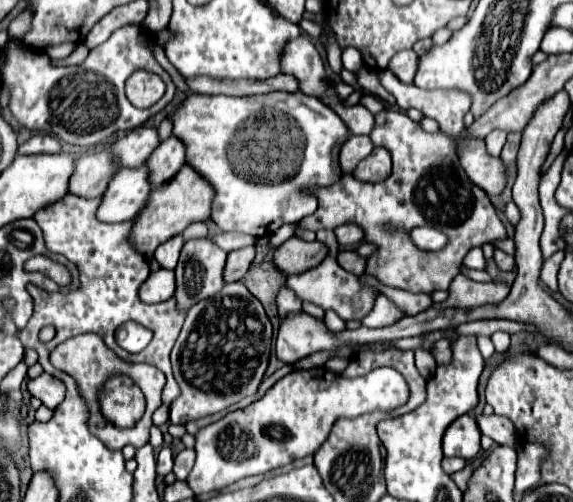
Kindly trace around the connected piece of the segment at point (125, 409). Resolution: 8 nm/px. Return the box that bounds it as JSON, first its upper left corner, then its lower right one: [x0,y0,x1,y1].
[99,377,143,427]

